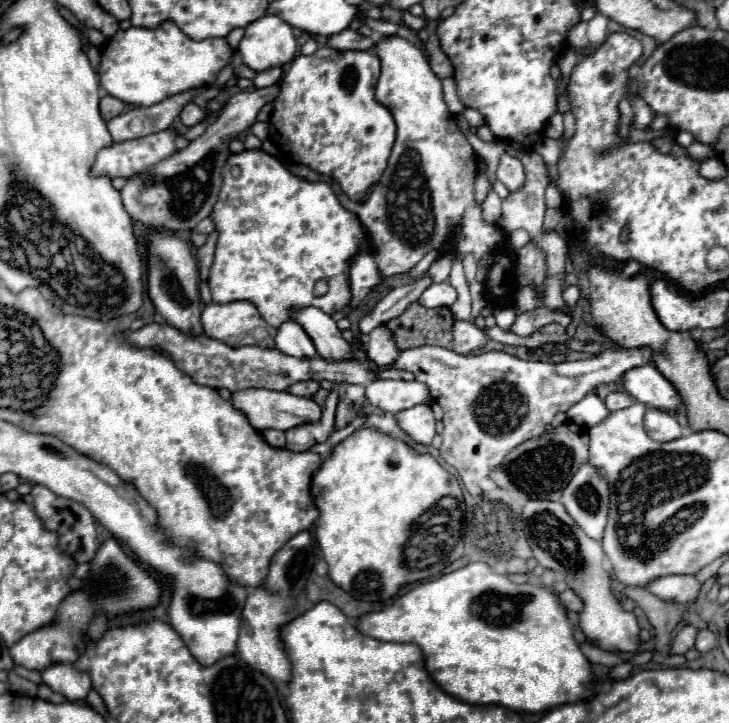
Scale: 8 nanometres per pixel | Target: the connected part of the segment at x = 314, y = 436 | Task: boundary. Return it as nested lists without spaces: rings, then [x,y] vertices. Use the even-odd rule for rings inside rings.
[[[332,390],[324,404],[324,414],[318,424],[302,424],[296,428],[290,428],[286,432],[286,448],[292,452],[306,452],[318,442],[326,442],[326,438],[334,430],[334,414],[336,414],[336,390]]]

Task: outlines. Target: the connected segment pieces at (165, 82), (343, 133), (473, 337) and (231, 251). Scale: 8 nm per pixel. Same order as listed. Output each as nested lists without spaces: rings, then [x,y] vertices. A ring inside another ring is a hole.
[[[164,22],[154,30],[134,28],[118,30],[116,36],[102,50],[102,62],[98,68],[100,86],[118,100],[132,106],[152,106],[168,96],[176,96],[188,90],[210,86],[224,66],[234,60],[236,52],[226,38],[190,40],[174,22]]]
[[[322,46],[310,56],[298,56],[280,80],[280,94],[274,100],[274,110],[268,122],[270,140],[282,154],[318,174],[332,176],[354,202],[362,202],[366,192],[380,180],[396,138],[396,122],[392,112],[374,98],[380,68],[380,58],[368,50],[340,52]]]
[[[454,322],[454,350],[458,354],[470,354],[486,344],[486,334],[472,322]]]
[[[244,150],[228,156],[222,168],[222,188],[212,208],[212,222],[218,232],[216,256],[208,282],[214,302],[248,300],[274,328],[284,324],[284,320],[292,320],[292,308],[314,306],[330,316],[346,308],[352,298],[348,268],[362,248],[372,252],[372,242],[368,240],[368,232],[364,232],[364,224],[360,224],[356,214],[342,208],[330,184],[308,182],[292,174],[280,160],[264,150]],[[320,278],[328,282],[328,292],[324,296],[314,294],[314,284]]]

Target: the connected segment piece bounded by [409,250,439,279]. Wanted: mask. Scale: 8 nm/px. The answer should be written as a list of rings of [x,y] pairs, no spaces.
[[[430,250],[426,256],[414,267],[410,270],[409,275],[412,279],[417,279],[422,277],[425,272],[427,273],[431,264],[436,260],[438,257],[439,252],[436,250]]]

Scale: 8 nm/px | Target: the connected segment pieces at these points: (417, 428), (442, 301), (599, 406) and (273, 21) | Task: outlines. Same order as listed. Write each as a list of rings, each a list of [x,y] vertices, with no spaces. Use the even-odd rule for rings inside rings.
[[[426,404],[398,412],[396,422],[418,444],[432,444],[432,438],[436,436],[434,412]]]
[[[440,282],[440,284],[430,284],[418,302],[424,304],[426,308],[438,308],[438,306],[452,306],[454,300],[456,300],[456,290],[448,282]]]
[[[588,394],[578,404],[574,404],[566,414],[574,424],[582,428],[590,428],[608,416],[608,408],[596,394]]]
[[[262,16],[246,26],[244,38],[238,44],[242,62],[256,70],[268,70],[272,66],[284,66],[296,54],[296,37],[290,24],[278,16]]]

